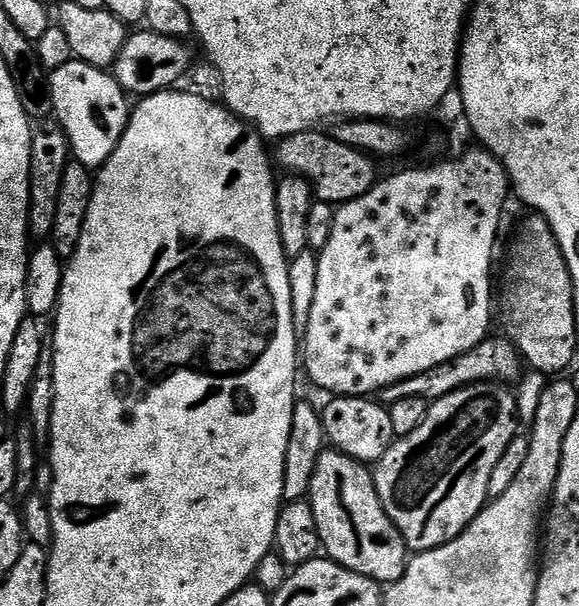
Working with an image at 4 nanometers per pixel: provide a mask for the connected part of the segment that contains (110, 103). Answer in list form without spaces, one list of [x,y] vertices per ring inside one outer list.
[[[74,59],[59,69],[48,72],[53,112],[65,136],[69,138],[71,155],[90,169],[99,169],[115,153],[129,124],[130,96],[117,84],[108,70]]]

